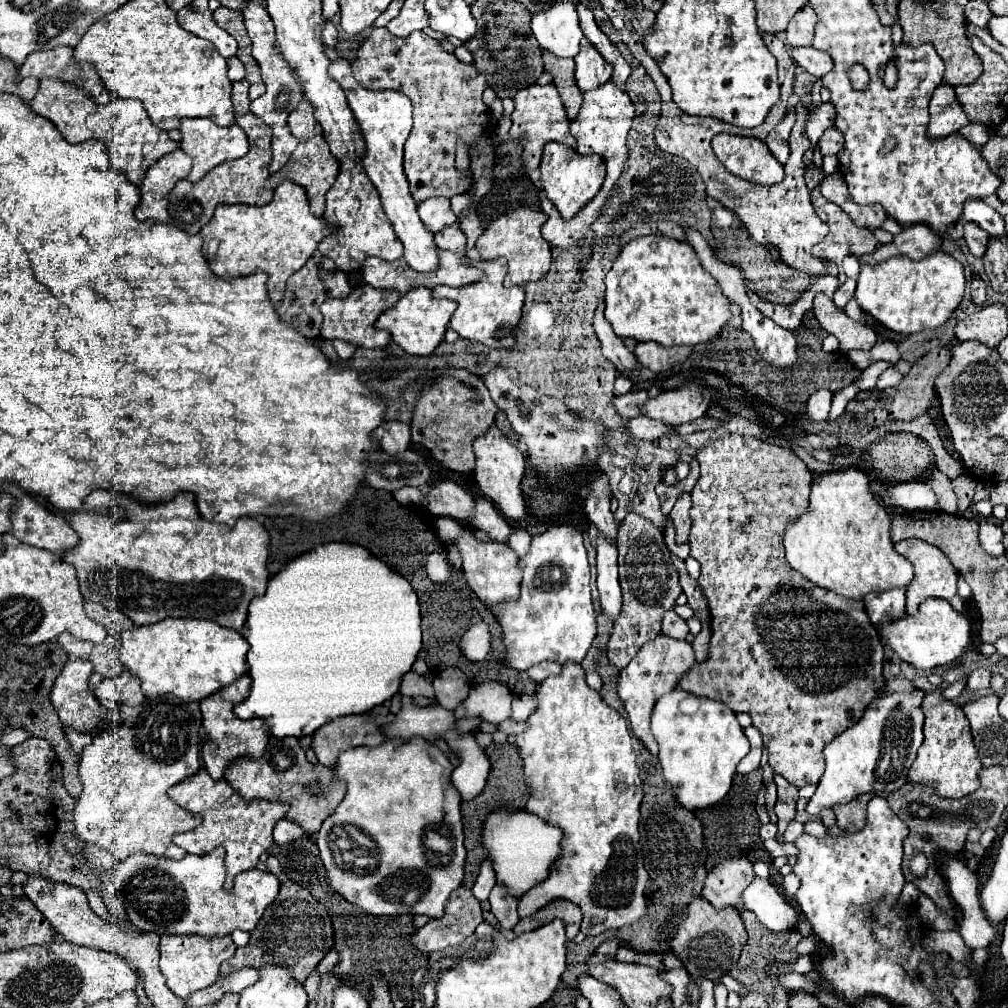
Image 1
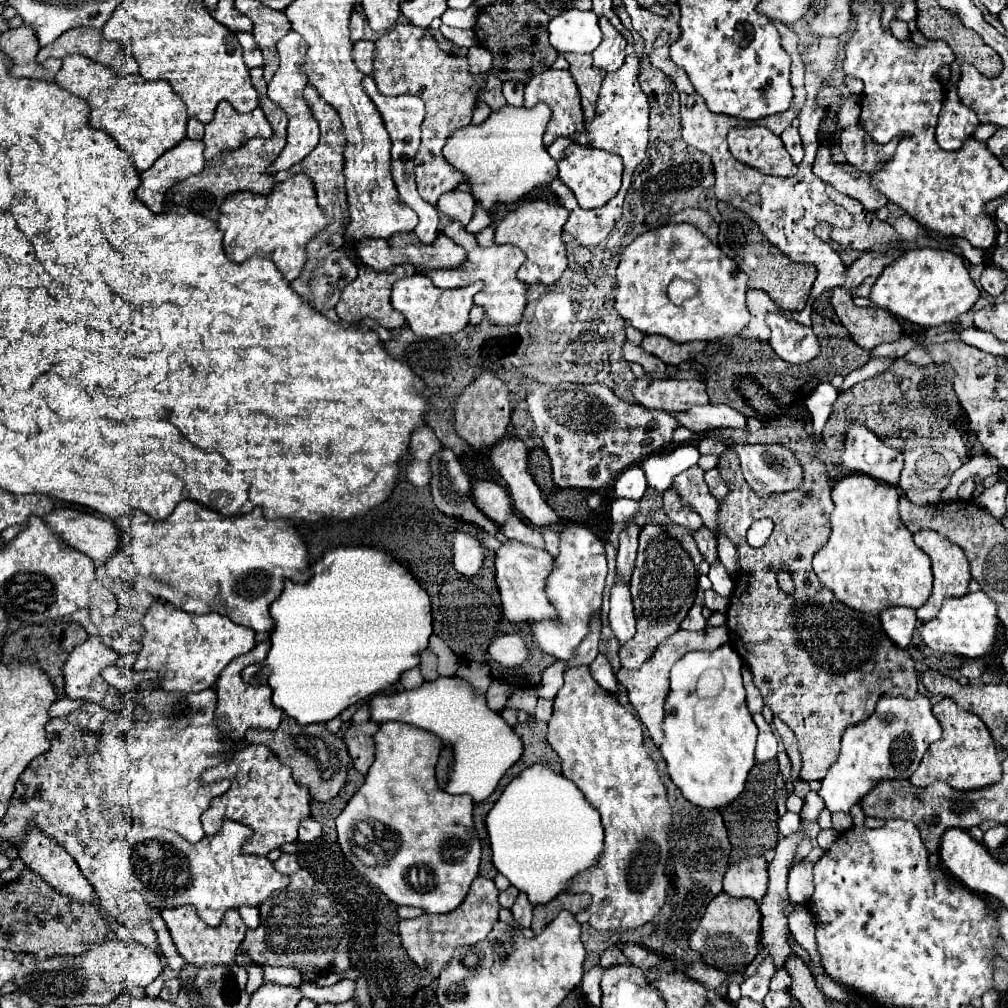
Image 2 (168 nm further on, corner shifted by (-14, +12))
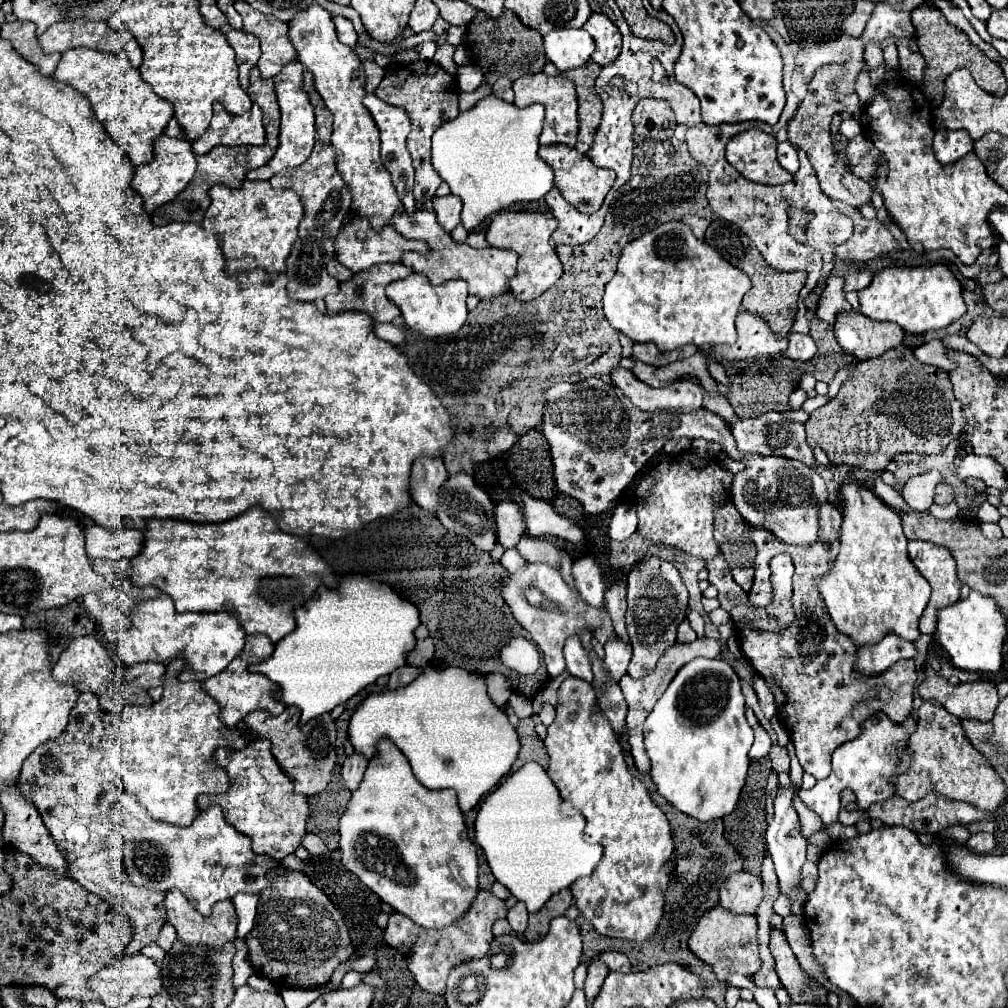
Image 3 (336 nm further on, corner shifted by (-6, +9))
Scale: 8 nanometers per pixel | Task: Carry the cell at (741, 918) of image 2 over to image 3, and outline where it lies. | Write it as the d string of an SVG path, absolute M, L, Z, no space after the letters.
M716 906L700 918L696 930L692 932L692 936L688 940L688 946L702 962L712 966L712 970L716 972L720 982L728 982L730 974L744 974L744 976L752 978L762 966L760 956L758 956L756 930L758 930L758 924L756 924L754 916L748 916L748 914L736 916L736 914Z

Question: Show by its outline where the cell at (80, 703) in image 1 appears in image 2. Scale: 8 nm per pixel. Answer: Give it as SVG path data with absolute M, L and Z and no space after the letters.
M88 637L82 645L78 645L66 665L64 665L64 689L66 695L70 699L80 699L80 701L90 701L90 703L98 703L100 707L108 709L108 711L122 711L124 709L124 697L118 689L110 687L104 679L102 679L102 669L106 669L108 665L112 665L112 649L106 647L98 637Z

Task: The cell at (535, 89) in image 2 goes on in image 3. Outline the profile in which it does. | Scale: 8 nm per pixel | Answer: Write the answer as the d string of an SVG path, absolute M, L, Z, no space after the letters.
M544 72L540 74L526 74L522 78L518 78L514 84L514 94L516 106L528 106L534 102L540 102L546 106L546 118L544 118L544 130L540 134L540 144L548 146L548 144L566 144L566 146L574 146L576 144L576 134L578 134L578 100L576 100L576 88L574 84L564 78L562 74L558 76L548 76Z

